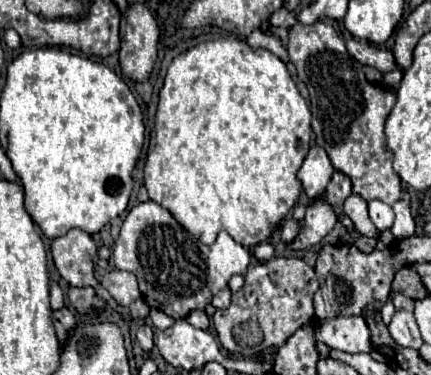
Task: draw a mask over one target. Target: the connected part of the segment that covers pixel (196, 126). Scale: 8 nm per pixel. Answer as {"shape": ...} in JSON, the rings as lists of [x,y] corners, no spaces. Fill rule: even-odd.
{"shape":[[[220,38],[220,40],[210,40],[202,42],[182,54],[178,54],[164,78],[164,86],[160,90],[160,100],[158,100],[158,110],[154,118],[156,140],[154,147],[148,152],[144,166],[144,186],[148,190],[150,200],[158,202],[164,206],[190,234],[194,234],[200,242],[212,244],[218,236],[220,230],[226,230],[236,242],[240,242],[246,248],[252,248],[266,240],[286,218],[286,214],[294,208],[302,186],[296,178],[296,172],[300,170],[308,150],[310,150],[310,138],[312,138],[312,128],[310,128],[310,110],[306,106],[306,100],[298,92],[296,82],[292,80],[286,64],[276,58],[272,52],[264,48],[250,48],[242,38]]]}

